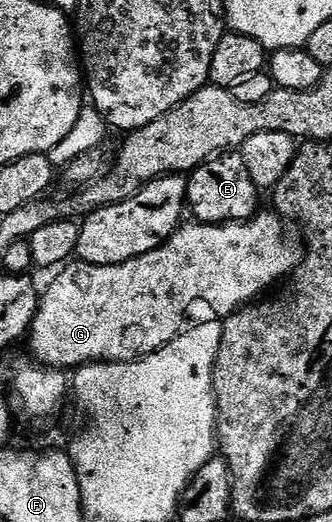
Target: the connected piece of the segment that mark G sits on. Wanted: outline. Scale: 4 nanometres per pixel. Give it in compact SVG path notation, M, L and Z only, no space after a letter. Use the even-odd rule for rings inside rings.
M259 212L250 219L249 222L223 222L219 225L205 224L183 224L169 240L160 248L156 248L147 254L136 254L127 257L125 260L118 260L115 266L97 266L94 260L74 260L69 264L63 265L61 269L53 275L54 279L50 282L50 287L45 287L38 303L38 311L34 317L34 323L30 325L28 331L28 343L34 349L34 354L39 363L43 366L52 366L55 368L77 368L88 366L91 362L136 362L154 354L160 348L164 348L172 340L176 340L182 334L185 334L191 326L199 322L209 322L215 318L225 320L230 315L236 313L242 306L248 306L259 296L265 295L269 286L274 286L278 281L289 279L301 262L304 253L303 247L286 231L287 223L283 221L277 213Z

